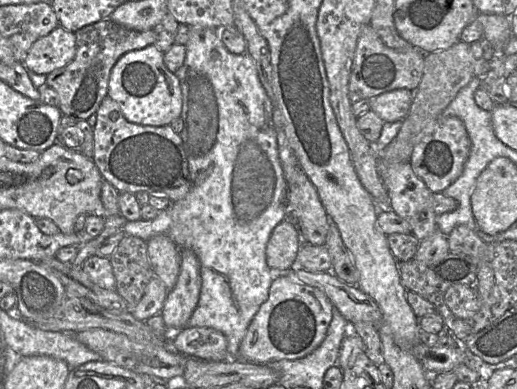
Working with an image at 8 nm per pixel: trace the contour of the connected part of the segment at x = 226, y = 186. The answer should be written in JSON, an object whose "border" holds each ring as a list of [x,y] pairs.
{"border":[[[190,26],[188,41],[185,45],[186,56],[182,67],[174,73],[180,82],[182,92],[182,112],[180,118],[183,120],[184,128],[179,134],[188,161],[188,170],[192,180],[192,187],[189,193],[180,201],[173,202],[171,205],[160,211],[153,220],[127,221],[123,226],[123,231],[127,235],[135,236],[148,241],[159,234],[167,234],[182,250],[191,250],[198,258],[200,263],[201,290],[198,304],[187,322],[186,327],[209,327],[220,331],[227,340],[227,351],[229,359],[239,359],[239,345],[245,336],[246,330],[269,295],[269,288],[275,271],[271,270],[265,259],[265,248],[274,227],[282,222],[287,216],[287,183],[284,178],[283,169],[279,160],[277,134],[272,120],[272,103],[263,85],[260,82],[256,65],[248,53],[233,54],[227,50],[219,35],[219,29],[210,27]]]}

